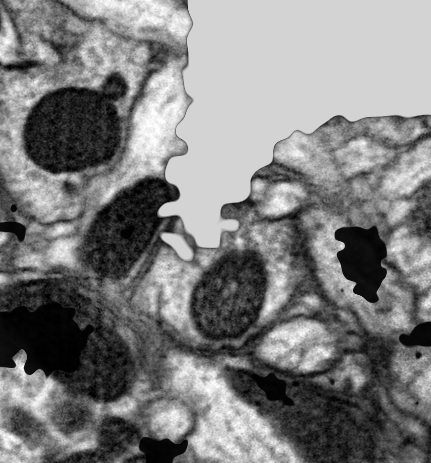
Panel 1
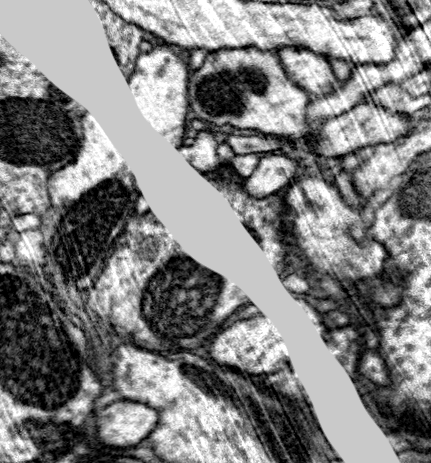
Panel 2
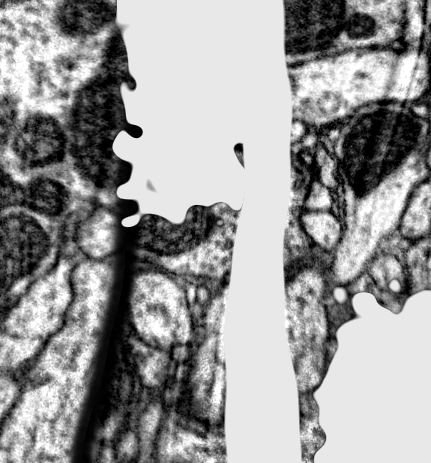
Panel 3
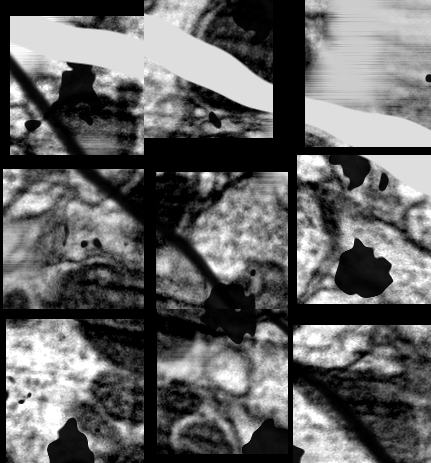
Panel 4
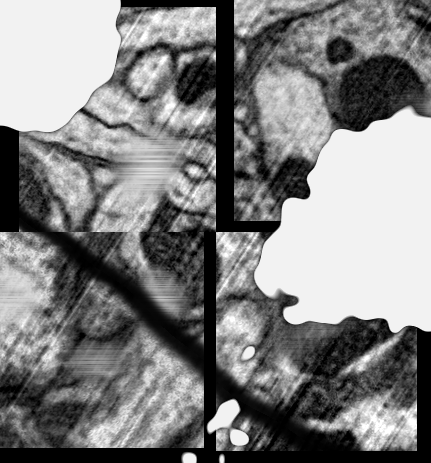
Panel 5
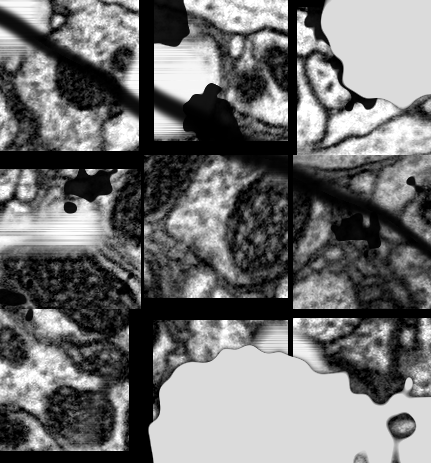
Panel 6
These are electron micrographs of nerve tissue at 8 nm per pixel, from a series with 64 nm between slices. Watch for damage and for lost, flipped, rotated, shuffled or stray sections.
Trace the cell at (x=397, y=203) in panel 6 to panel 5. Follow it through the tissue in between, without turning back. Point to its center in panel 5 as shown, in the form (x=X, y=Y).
(x=71, y=182)

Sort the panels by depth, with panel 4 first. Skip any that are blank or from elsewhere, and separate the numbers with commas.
4, 3, 1, 2, 6, 5

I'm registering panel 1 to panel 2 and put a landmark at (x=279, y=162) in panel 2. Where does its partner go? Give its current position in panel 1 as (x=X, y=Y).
(x=284, y=187)

